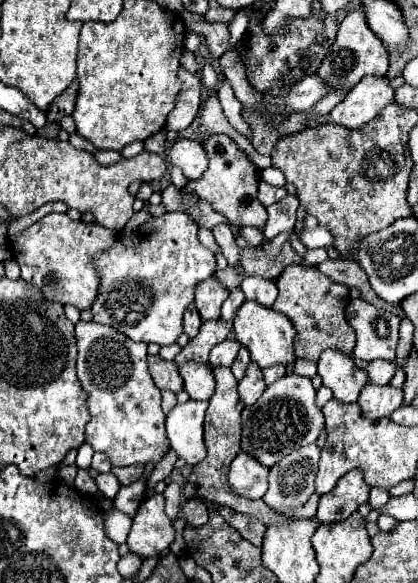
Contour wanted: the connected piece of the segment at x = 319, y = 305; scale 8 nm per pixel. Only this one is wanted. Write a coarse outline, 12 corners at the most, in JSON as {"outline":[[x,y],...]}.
{"outline":[[288,265],[272,309],[296,329],[296,359],[352,355],[348,287]]}

